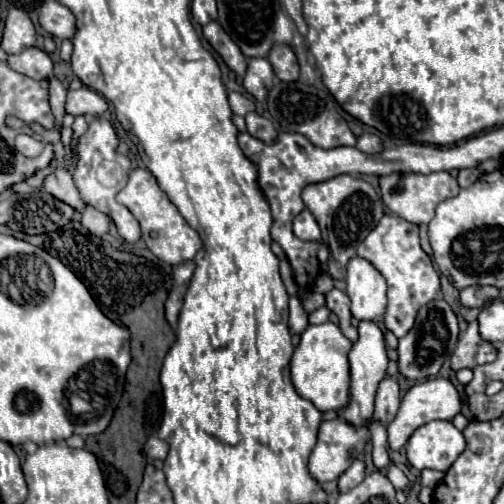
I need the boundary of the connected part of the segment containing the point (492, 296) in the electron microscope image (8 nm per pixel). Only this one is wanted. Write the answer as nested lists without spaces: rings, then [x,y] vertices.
[[[468,286],[460,292],[460,300],[468,308],[482,308],[496,300],[500,296],[500,290],[494,286]]]

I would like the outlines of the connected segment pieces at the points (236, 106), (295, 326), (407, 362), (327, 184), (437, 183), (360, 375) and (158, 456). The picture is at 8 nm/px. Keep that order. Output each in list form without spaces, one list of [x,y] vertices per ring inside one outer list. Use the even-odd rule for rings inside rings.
[[[228,92],[228,100],[230,100],[230,108],[232,108],[232,112],[234,112],[234,114],[238,114],[238,116],[244,116],[244,114],[248,114],[248,112],[256,110],[254,102],[252,102],[252,100],[248,100],[248,98],[246,98],[246,96],[242,96],[242,94]]]
[[[290,296],[290,332],[292,334],[302,334],[308,326],[308,314],[302,308],[302,304],[298,302],[298,298]]]
[[[436,300],[436,302],[428,302],[426,306],[420,308],[418,318],[414,328],[400,338],[398,344],[398,372],[412,382],[424,382],[434,378],[442,364],[452,356],[452,350],[456,348],[456,340],[458,340],[458,320],[456,314],[450,310],[450,306],[444,300]]]
[[[340,174],[318,184],[308,184],[302,192],[302,200],[306,208],[314,214],[322,230],[322,242],[330,248],[330,258],[328,258],[330,276],[344,278],[346,264],[356,254],[358,240],[364,240],[370,228],[374,228],[384,214],[384,204],[380,196],[368,182],[352,178],[350,174]],[[336,272],[340,272],[340,276],[336,276]]]
[[[434,172],[434,174],[390,174],[380,178],[382,200],[388,210],[412,224],[428,224],[434,218],[436,206],[452,196],[458,194],[458,182],[448,172]]]
[[[362,320],[358,324],[358,340],[352,344],[348,360],[350,360],[350,374],[352,374],[352,386],[350,386],[352,398],[350,398],[350,404],[344,408],[342,416],[348,418],[348,422],[352,424],[360,424],[360,422],[366,422],[372,414],[372,402],[376,396],[376,388],[380,380],[386,376],[386,366],[388,366],[386,344],[384,344],[384,336],[382,336],[378,322]]]
[[[152,436],[148,438],[148,442],[144,444],[144,452],[150,460],[164,460],[168,456],[168,442]]]

